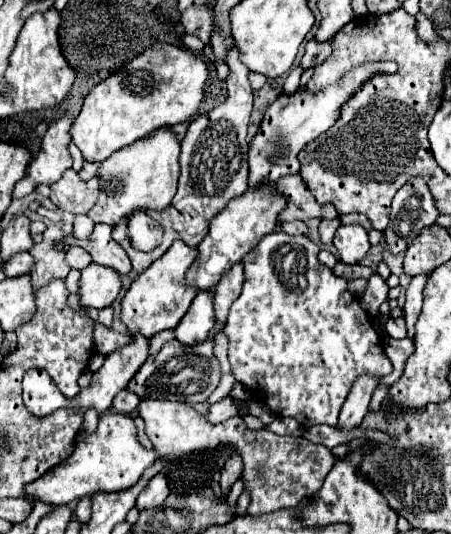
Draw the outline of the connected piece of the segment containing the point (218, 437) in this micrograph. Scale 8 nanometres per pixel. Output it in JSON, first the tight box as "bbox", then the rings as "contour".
{"bbox":[138,400,334,516],"contour":[[[144,400],[138,408],[142,420],[146,422],[146,434],[162,458],[180,458],[194,452],[210,452],[222,446],[232,446],[244,462],[242,482],[244,492],[250,494],[250,516],[298,506],[304,496],[316,494],[322,488],[322,482],[334,464],[334,454],[326,446],[314,444],[306,438],[278,436],[268,428],[250,430],[240,416],[222,424],[210,424],[202,414],[182,402]]]}

